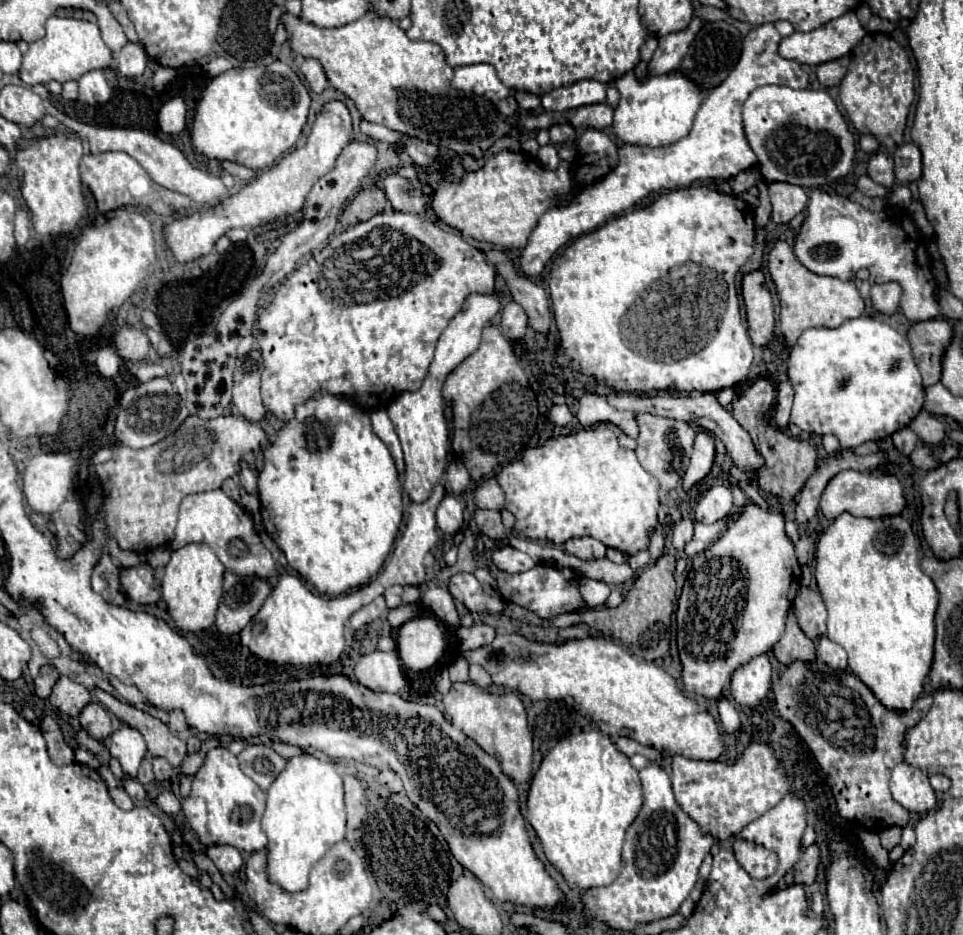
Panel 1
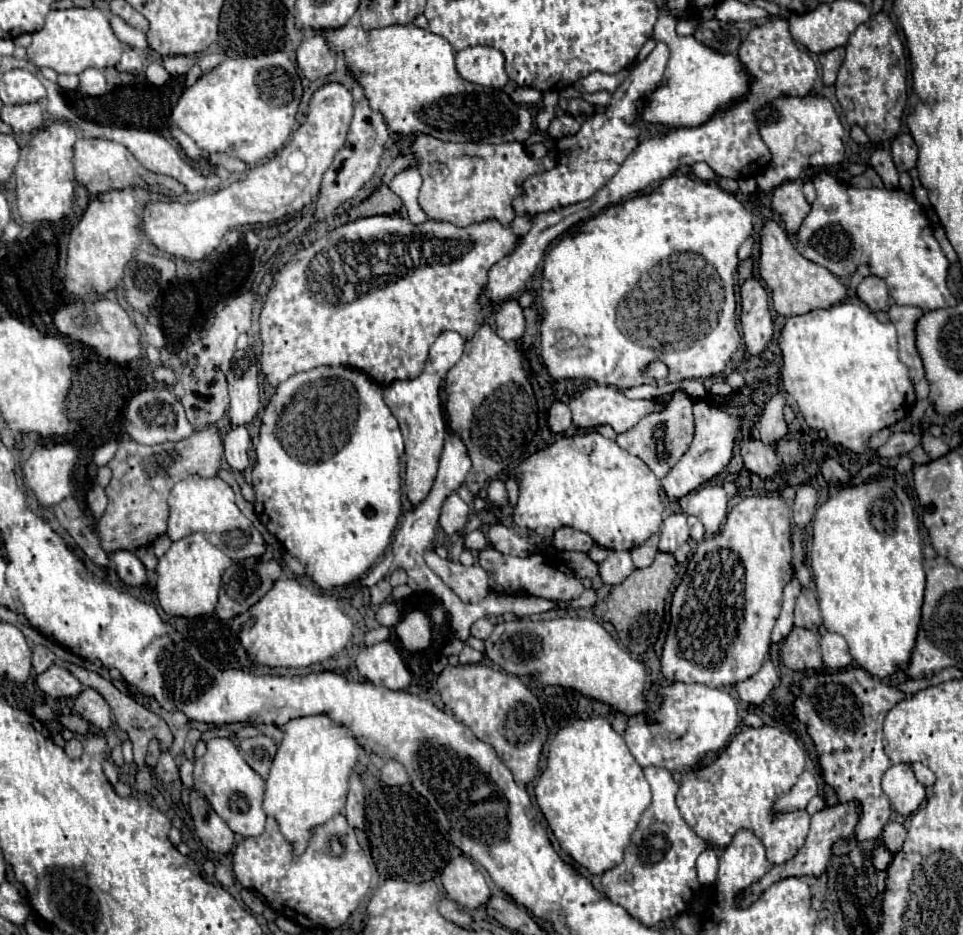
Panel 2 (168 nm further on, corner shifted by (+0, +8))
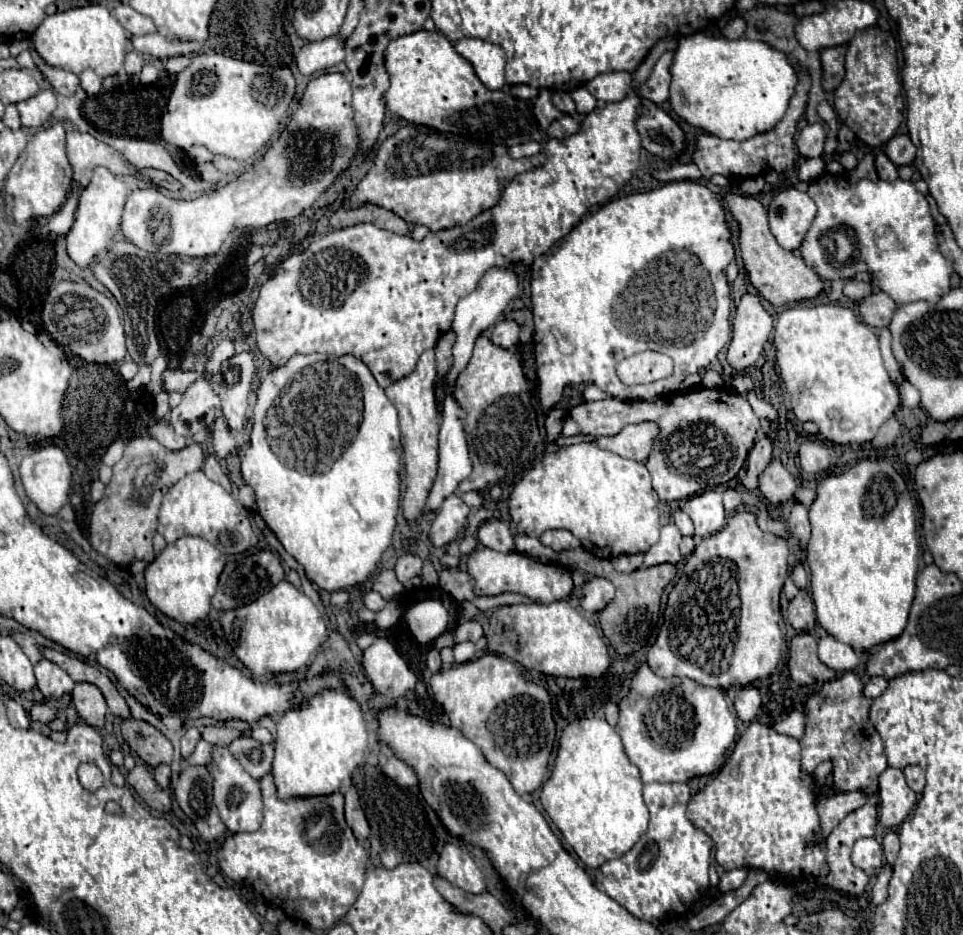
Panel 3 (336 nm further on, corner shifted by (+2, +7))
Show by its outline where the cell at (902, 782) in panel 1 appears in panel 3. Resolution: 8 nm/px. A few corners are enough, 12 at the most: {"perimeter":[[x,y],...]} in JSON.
{"perimeter":[[902,769],[880,775],[880,825],[900,825],[916,807]]}

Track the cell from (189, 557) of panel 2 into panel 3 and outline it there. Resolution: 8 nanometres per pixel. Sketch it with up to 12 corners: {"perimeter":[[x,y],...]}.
{"perimeter":[[202,537],[168,543],[146,567],[146,595],[196,623],[226,557]]}

